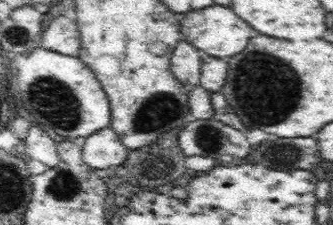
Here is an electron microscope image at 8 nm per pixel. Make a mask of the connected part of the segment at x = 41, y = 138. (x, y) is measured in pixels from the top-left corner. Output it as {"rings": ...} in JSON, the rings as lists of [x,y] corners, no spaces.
{"rings":[[[34,125],[29,127],[23,143],[21,153],[31,157],[33,162],[43,163],[45,167],[51,168],[59,161],[55,148],[57,139],[47,130]]]}

